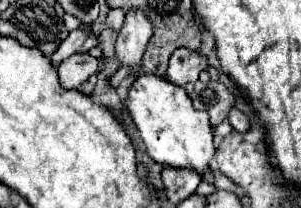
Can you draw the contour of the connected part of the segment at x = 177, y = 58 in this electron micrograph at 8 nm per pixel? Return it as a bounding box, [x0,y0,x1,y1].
[167,48,207,86]

